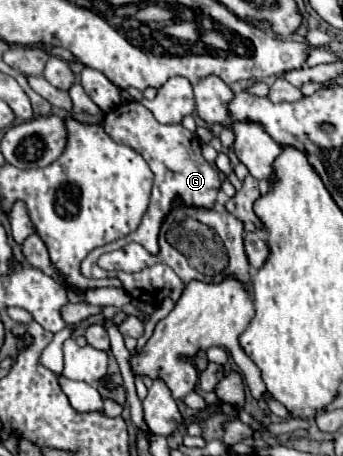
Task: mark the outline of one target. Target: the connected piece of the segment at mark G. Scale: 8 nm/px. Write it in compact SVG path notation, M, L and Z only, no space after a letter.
M121 103L121 105L117 105L111 113L105 115L103 127L105 127L107 135L113 141L135 149L147 161L147 165L151 167L155 177L153 177L153 189L151 189L151 197L149 197L149 207L147 207L141 223L139 223L139 227L133 233L129 233L129 235L125 235L125 237L121 237L121 239L117 239L117 241L113 241L109 245L93 249L85 257L85 261L81 263L81 273L85 277L91 277L91 279L111 277L109 271L103 271L97 265L97 259L99 259L99 255L103 255L107 251L113 251L113 249L119 249L129 241L139 241L147 251L151 251L155 255L159 251L159 245L157 245L159 227L163 223L163 217L169 213L173 201L179 197L187 205L213 207L215 199L217 199L217 189L221 187L221 179L219 179L217 169L211 163L207 163L203 159L203 155L201 155L201 141L197 139L197 135L187 131L179 123L173 123L173 125L157 123L157 119L153 119L153 113L147 107L143 107L141 103Z

